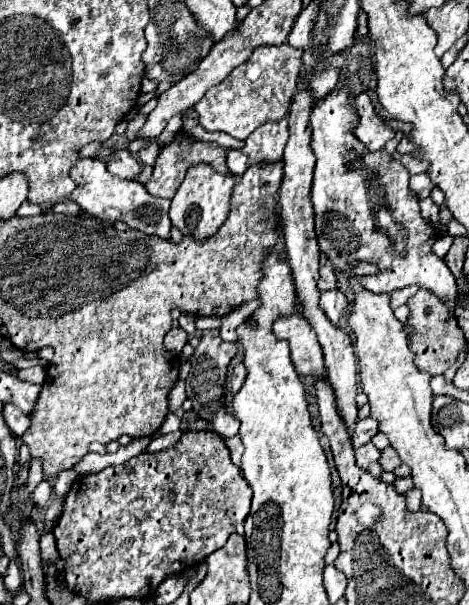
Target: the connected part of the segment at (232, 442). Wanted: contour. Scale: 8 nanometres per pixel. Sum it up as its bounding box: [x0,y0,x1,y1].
[222,435,244,467]

